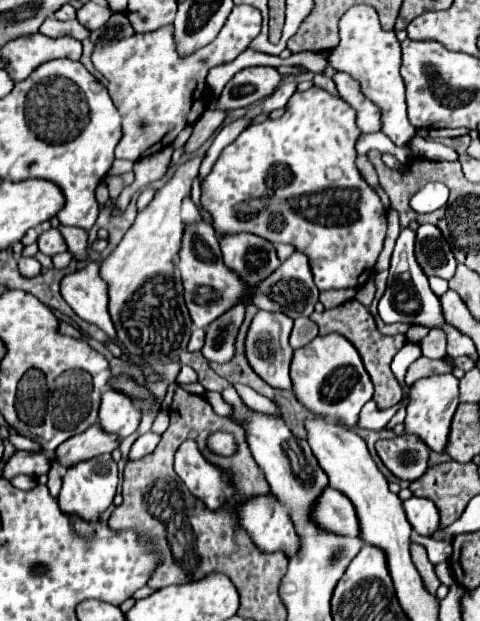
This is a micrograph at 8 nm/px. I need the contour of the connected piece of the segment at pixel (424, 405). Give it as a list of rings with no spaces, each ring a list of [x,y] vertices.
[[[447,373],[447,375],[433,375],[419,379],[409,387],[409,405],[407,405],[407,417],[405,417],[405,433],[419,437],[427,447],[431,447],[435,453],[443,453],[451,417],[459,405],[459,381]]]

